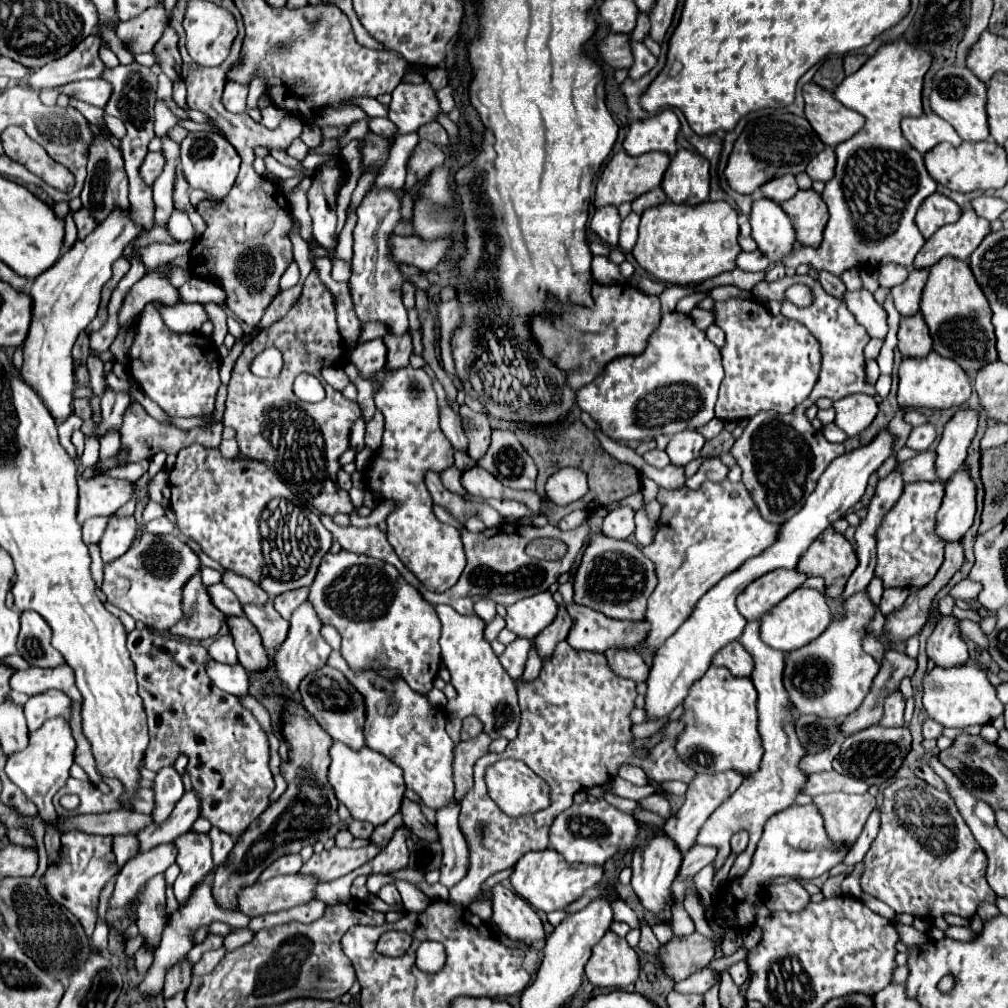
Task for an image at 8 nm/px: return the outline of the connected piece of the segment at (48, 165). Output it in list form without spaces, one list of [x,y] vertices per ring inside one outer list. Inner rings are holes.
[[[10,125],[2,133],[2,143],[4,143],[4,151],[10,159],[22,163],[28,171],[42,177],[48,185],[52,185],[60,191],[72,189],[72,185],[74,185],[72,173],[64,165],[51,159],[44,151],[44,147],[40,147],[36,141],[32,141],[24,133],[24,129],[20,129],[18,125]]]

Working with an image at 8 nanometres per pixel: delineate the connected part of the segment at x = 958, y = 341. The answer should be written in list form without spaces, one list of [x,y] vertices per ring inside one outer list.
[[[944,257],[944,261],[938,261],[930,269],[928,283],[922,291],[920,311],[926,325],[930,327],[934,351],[956,361],[970,377],[984,365],[996,361],[996,337],[990,323],[992,311],[966,261]]]

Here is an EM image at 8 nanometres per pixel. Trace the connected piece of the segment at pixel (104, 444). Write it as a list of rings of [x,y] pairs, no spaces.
[[[109,431],[100,440],[99,458],[107,459],[114,456],[120,448],[120,441],[118,439],[117,431]]]

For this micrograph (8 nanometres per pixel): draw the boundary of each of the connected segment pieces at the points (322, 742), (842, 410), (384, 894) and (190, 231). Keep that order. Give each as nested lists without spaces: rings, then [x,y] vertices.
[[[286,703],[282,733],[290,747],[290,759],[280,767],[284,779],[288,781],[288,789],[246,829],[246,833],[236,841],[232,853],[228,855],[228,861],[220,865],[212,877],[214,897],[226,909],[236,909],[238,891],[256,883],[260,873],[272,861],[288,853],[300,853],[304,845],[314,845],[320,841],[328,833],[332,813],[338,809],[332,785],[326,779],[330,765],[328,749],[332,745],[328,733],[314,721],[308,711],[302,709],[300,703]]]
[[[848,395],[840,401],[834,401],[834,411],[834,423],[852,437],[862,433],[874,421],[878,413],[878,403],[874,397],[868,395]]]
[[[394,883],[384,885],[384,887],[378,891],[378,897],[380,897],[382,901],[386,901],[388,905],[392,905],[392,903],[402,903],[400,893],[398,893],[398,889],[396,889],[396,885],[394,885]]]
[[[180,209],[172,213],[172,217],[168,221],[168,231],[176,241],[194,239],[194,227],[192,227],[192,223],[188,219],[188,213],[180,211]]]

